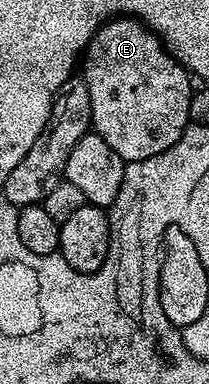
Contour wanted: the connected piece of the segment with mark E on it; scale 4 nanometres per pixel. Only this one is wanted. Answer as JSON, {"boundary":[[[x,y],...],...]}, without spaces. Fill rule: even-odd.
{"boundary":[[[119,16],[104,23],[86,46],[80,62],[80,74],[88,84],[88,100],[92,100],[90,121],[93,133],[100,135],[108,148],[119,154],[125,163],[148,160],[148,156],[156,156],[172,148],[186,127],[191,125],[191,75],[168,53],[162,39],[153,30],[149,30],[145,22],[129,16]]]}

